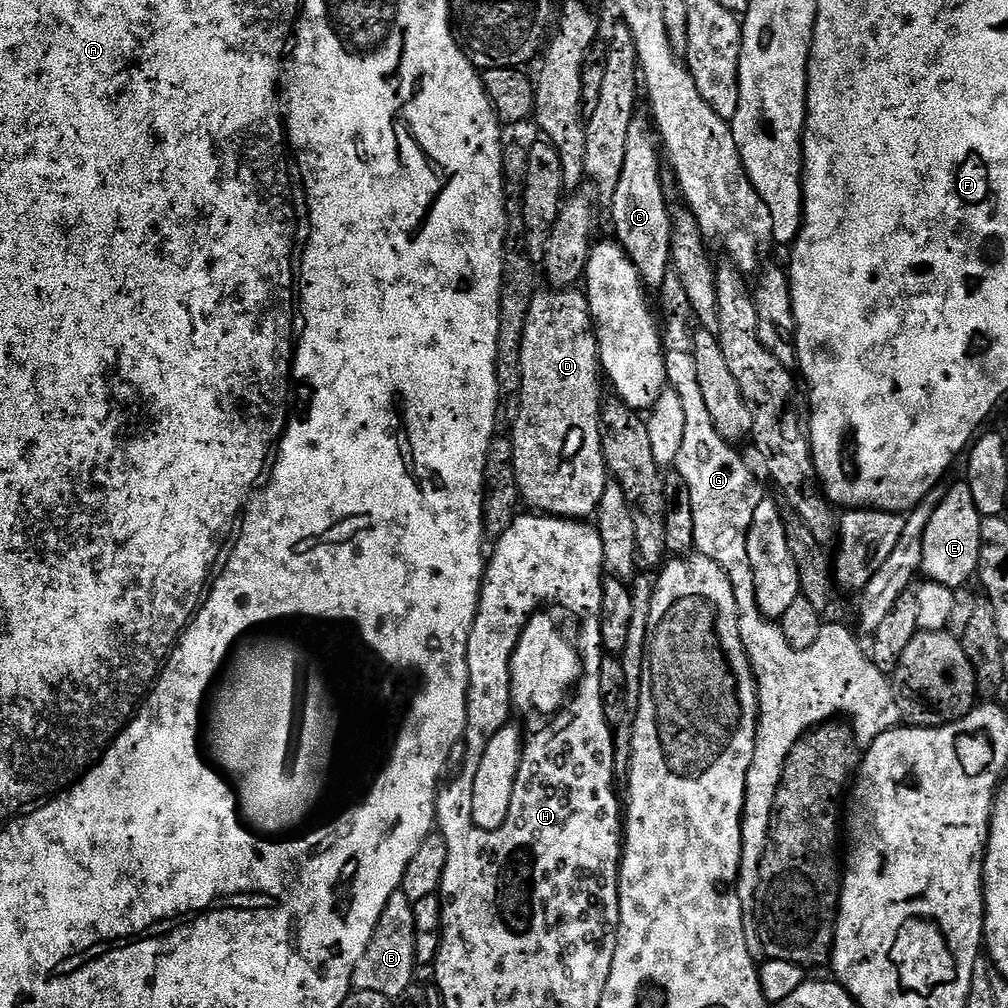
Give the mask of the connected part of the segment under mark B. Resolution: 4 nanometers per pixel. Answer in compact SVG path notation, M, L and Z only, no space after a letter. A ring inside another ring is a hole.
M400 891L393 894L390 902L386 902L386 910L382 910L382 918L378 918L378 926L370 938L370 946L366 946L366 954L362 954L358 966L354 966L352 987L355 991L374 990L374 994L382 994L389 998L397 998L412 984L412 975L418 971L414 958L414 910L410 898Z

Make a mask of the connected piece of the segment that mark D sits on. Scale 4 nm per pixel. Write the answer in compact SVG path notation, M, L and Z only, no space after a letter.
M562 288L559 290L543 290L537 291L530 302L530 314L526 318L526 330L522 334L522 362L520 369L522 370L522 386L518 393L518 401L520 400L520 409L516 412L516 421L512 424L512 432L510 431L510 439L512 442L512 465L516 471L516 481L520 487L520 499L526 505L529 504L531 511L536 514L543 514L545 516L561 516L564 520L578 520L583 521L585 518L595 517L596 507L598 502L602 502L602 490L606 490L606 486L610 483L610 473L606 465L604 465L604 455L602 454L602 442L600 441L600 410L602 407L602 399L600 400L600 380L602 384L602 369L600 367L600 351L596 345L596 333L592 327L592 316L588 313L588 297L583 291L576 288Z

